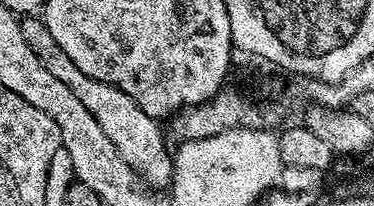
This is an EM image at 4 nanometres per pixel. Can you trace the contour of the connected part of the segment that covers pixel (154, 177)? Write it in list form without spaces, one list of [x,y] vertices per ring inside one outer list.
[[[25,17],[22,22],[22,36],[26,36],[26,44],[34,48],[38,60],[46,64],[46,69],[54,76],[58,76],[58,80],[62,80],[62,84],[66,84],[66,88],[70,88],[70,92],[78,96],[78,100],[82,100],[86,112],[90,112],[90,116],[98,120],[102,132],[110,136],[110,144],[118,148],[118,156],[122,156],[122,160],[130,164],[130,168],[136,171],[145,186],[149,188],[171,187],[174,154],[171,149],[168,151],[164,147],[164,138],[160,135],[159,128],[156,127],[159,126],[157,119],[146,116],[146,112],[142,112],[142,108],[138,108],[138,104],[134,104],[134,100],[130,100],[126,92],[86,76],[86,72],[82,72],[82,68],[78,68],[78,64],[74,64],[74,60],[70,60],[70,56],[66,56],[62,48],[58,48],[58,43],[55,42],[54,36],[50,36],[50,28],[46,28],[43,17]]]

